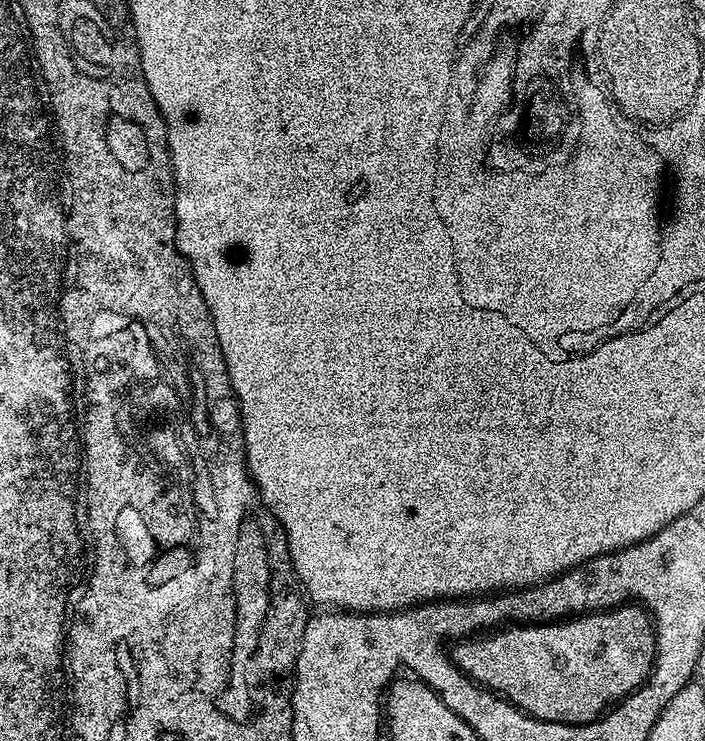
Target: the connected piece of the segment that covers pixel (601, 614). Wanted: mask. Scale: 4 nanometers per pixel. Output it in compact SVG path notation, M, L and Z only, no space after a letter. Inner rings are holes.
M627 602L604 611L585 612L555 622L513 623L499 627L491 634L462 639L453 648L456 649L451 649L452 659L472 683L504 697L509 704L527 712L535 720L576 725L599 719L624 697L644 685L652 673L652 665L656 663L656 629L647 608L636 602ZM536 656L560 656L560 664L556 664L556 660L552 660L552 664L544 664L544 660L536 660ZM536 668L540 668L540 672L544 672L544 668L568 668L568 672L572 672L572 688L568 688L568 692L556 692L556 688L564 688L564 684L568 684L568 680L564 680L564 672L560 672L560 676L556 676L556 672L552 672L552 676L536 676ZM584 672L600 672L600 680L592 680L592 688L600 688L600 692L592 696L592 708L588 708L584 680L580 680Z

